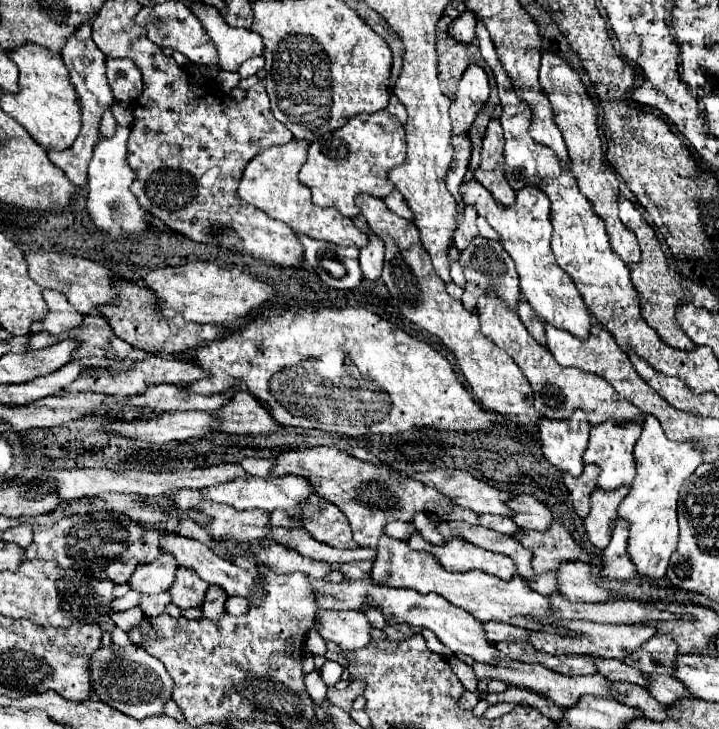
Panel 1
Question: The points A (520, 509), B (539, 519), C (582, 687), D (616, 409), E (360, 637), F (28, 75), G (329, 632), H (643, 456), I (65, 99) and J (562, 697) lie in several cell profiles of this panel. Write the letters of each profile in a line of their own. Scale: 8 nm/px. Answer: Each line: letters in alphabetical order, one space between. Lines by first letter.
A B
C J
D
E G
F I
H

